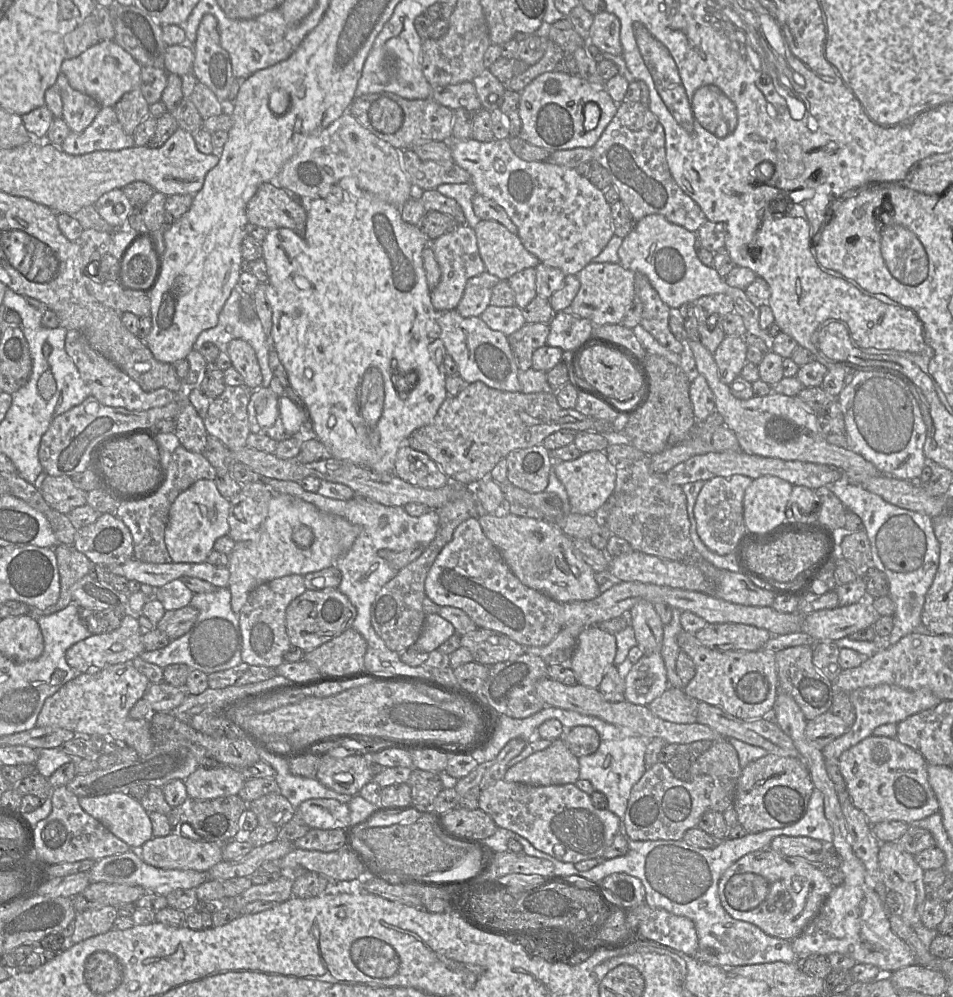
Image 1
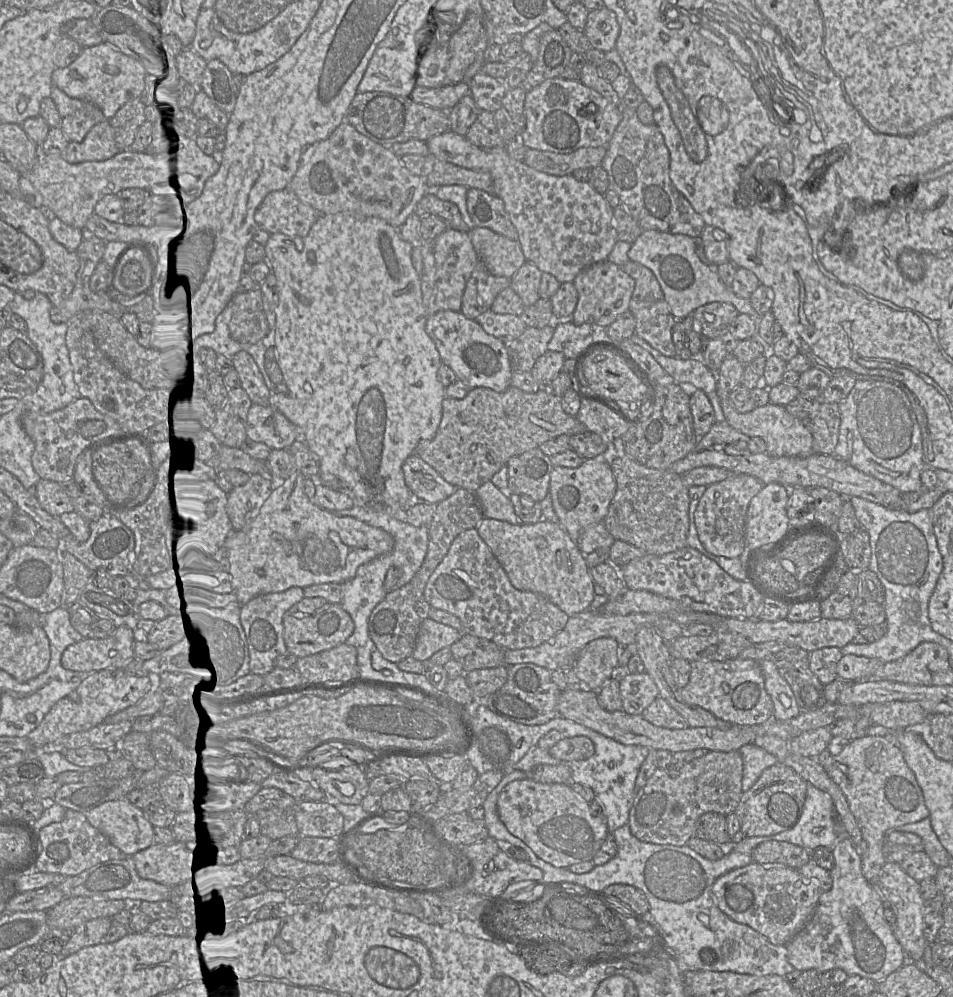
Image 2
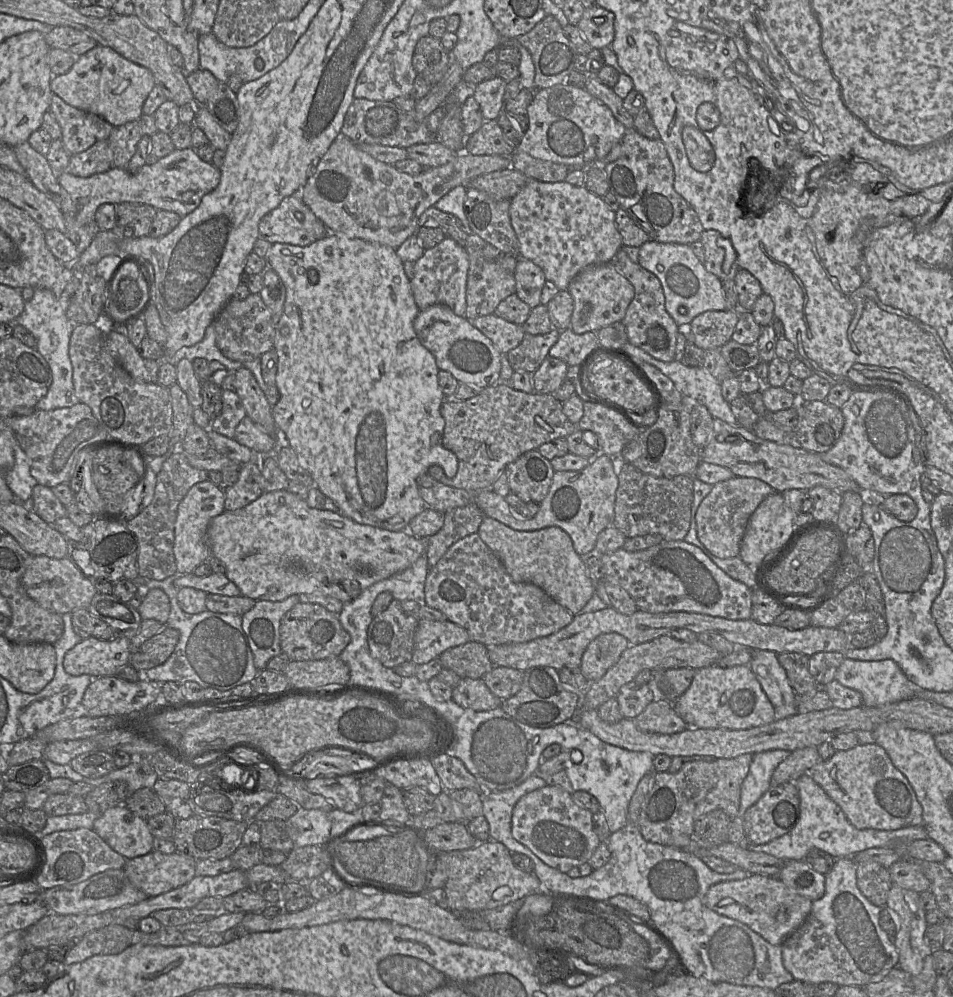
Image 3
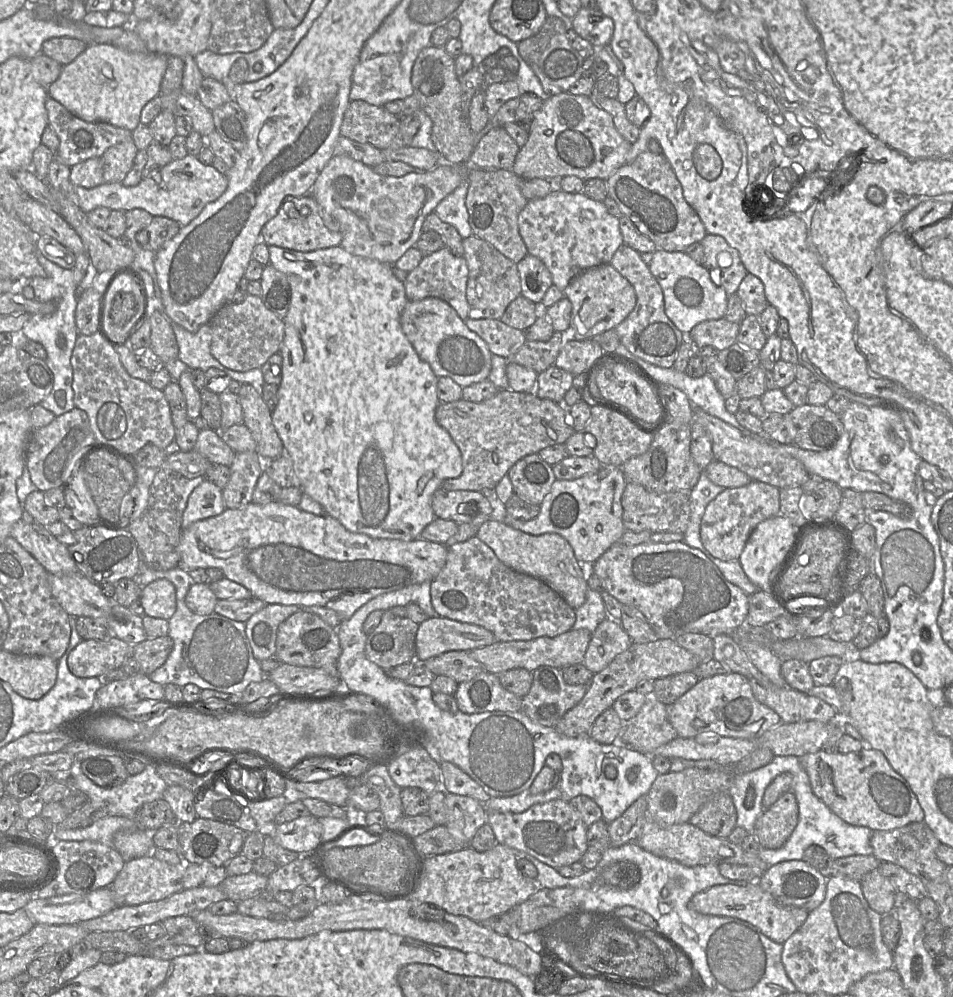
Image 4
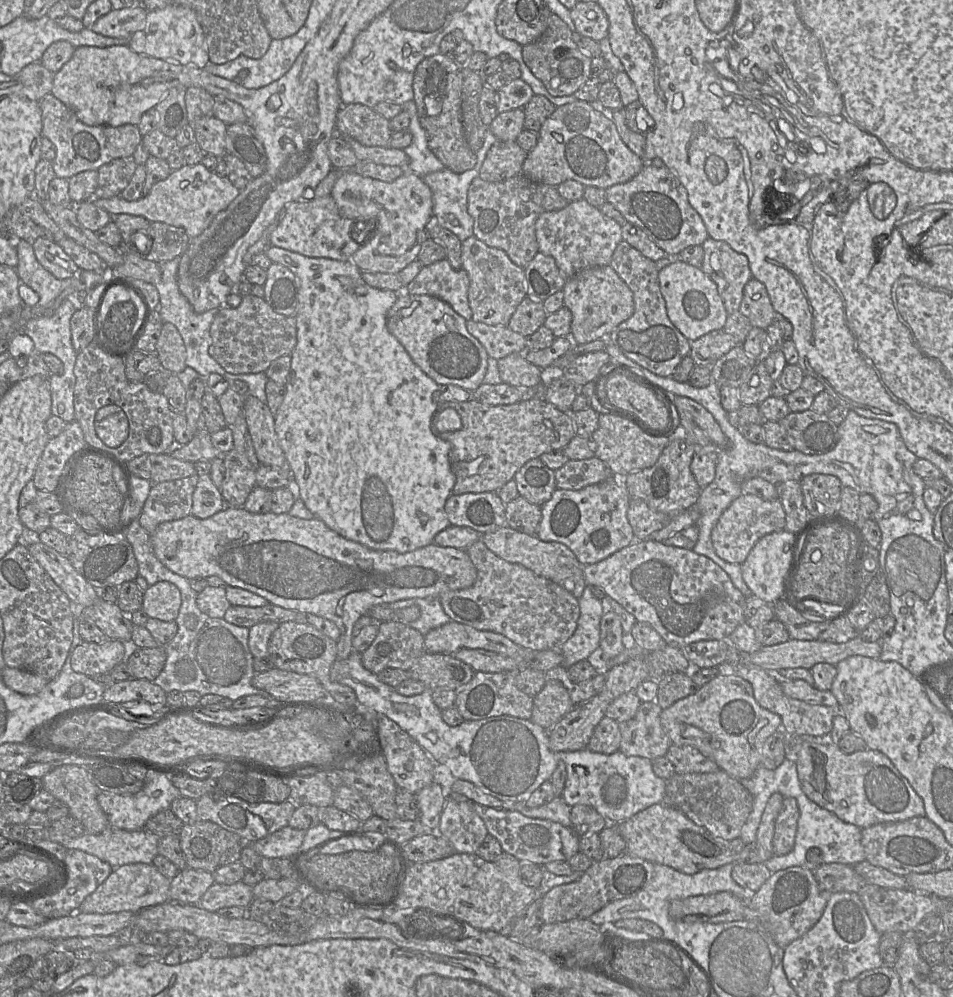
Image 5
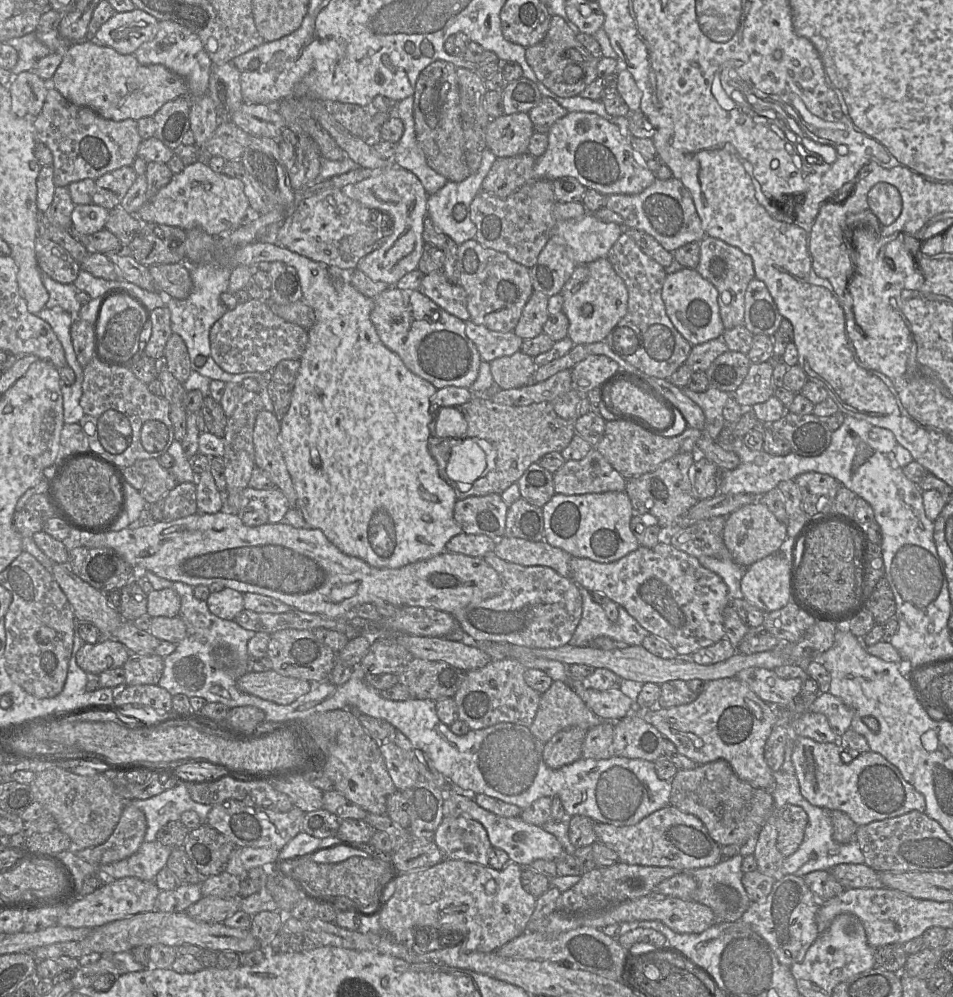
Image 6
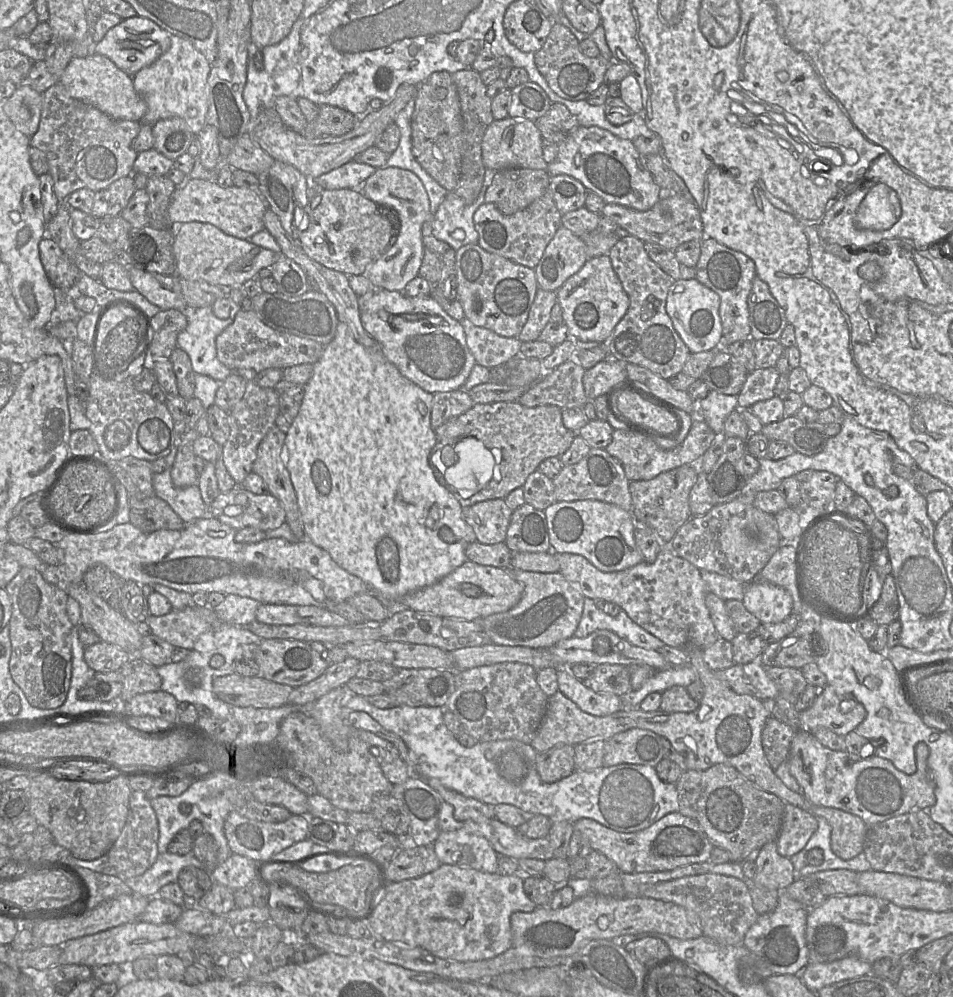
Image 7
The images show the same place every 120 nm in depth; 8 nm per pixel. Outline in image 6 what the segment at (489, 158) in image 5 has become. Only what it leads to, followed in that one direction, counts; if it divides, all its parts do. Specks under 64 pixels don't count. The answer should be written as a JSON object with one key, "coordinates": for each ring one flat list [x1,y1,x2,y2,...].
{"coordinates":[[529,153,497,157,482,182,482,190,505,198,534,177,535,157]]}

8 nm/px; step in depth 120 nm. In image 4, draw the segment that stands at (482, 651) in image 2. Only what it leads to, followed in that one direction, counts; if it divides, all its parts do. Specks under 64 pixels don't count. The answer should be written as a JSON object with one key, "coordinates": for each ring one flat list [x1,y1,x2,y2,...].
{"coordinates":[[463,650,445,652,419,663,423,663,435,676,448,676,457,683,467,682,485,671,483,665,470,656,469,651]]}

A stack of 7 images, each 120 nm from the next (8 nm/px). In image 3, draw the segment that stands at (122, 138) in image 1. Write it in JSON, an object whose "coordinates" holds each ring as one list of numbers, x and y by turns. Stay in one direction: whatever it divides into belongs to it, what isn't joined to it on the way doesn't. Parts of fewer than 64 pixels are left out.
{"coordinates":[[108,139,96,142,87,150,70,157,67,172,78,177,90,177,113,167,113,153]]}

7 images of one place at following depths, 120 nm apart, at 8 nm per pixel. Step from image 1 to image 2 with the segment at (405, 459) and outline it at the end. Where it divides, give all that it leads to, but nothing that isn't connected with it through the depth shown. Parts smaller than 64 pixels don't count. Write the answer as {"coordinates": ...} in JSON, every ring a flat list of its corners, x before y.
{"coordinates":[[415,453,404,461,402,471,407,487,419,502,436,505,458,489]]}

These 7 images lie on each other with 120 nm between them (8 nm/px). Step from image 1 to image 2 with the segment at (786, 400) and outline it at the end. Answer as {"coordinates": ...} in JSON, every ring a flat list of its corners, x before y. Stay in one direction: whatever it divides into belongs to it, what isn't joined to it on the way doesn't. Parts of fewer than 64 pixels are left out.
{"coordinates":[[717,384,717,395,725,416,725,421,735,430,749,436,759,437,766,444,766,453,773,457,807,457,814,453,813,437,806,424,790,415,785,406,768,403,756,407,747,413,739,413,730,400,730,393,724,391]]}

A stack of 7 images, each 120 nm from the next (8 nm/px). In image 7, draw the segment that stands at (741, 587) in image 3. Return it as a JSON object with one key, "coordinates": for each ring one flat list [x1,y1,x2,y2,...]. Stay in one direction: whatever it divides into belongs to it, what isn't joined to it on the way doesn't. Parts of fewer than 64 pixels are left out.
{"coordinates":[[663,547,656,560,651,564,642,561,631,568,617,572,603,572,579,554,556,554,556,559,560,566,559,573,585,598,602,599,619,605,636,624,667,646,675,648,693,647,705,650,719,638,705,604,705,597,709,593,709,588,703,580,700,570,689,561,677,556,669,547]]}

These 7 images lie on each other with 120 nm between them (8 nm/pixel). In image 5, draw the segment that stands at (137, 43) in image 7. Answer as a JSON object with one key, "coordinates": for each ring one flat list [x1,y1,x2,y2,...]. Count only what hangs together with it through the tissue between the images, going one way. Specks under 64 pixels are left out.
{"coordinates":[[141,5,120,10,111,10,100,17,90,29,97,34,130,40,134,33,145,26,148,11]]}

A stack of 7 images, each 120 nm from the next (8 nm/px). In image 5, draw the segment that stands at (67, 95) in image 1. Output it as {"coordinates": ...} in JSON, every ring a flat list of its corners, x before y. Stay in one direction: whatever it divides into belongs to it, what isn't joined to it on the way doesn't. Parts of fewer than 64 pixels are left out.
{"coordinates":[[51,93,40,101,42,116,42,137,48,138,55,146,56,156,53,170,56,177,69,179,87,171,98,170,114,159,133,156,143,136,135,125,88,126,82,123,76,114]]}

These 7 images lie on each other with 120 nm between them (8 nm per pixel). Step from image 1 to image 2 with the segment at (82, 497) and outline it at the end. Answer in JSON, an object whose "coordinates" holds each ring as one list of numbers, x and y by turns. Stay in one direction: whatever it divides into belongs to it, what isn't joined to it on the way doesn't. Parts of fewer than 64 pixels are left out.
{"coordinates":[[40,479,33,490,41,507,55,517,74,511,73,499,69,497,61,483]]}

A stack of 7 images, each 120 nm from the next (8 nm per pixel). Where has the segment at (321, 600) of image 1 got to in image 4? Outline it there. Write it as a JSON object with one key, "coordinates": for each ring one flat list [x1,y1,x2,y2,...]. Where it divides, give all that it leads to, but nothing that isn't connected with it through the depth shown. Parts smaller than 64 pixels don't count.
{"coordinates":[[302,608,291,614,278,626,275,655,282,663,321,668,329,675,340,678,337,669,340,654,341,646,336,628,325,623,319,616]]}

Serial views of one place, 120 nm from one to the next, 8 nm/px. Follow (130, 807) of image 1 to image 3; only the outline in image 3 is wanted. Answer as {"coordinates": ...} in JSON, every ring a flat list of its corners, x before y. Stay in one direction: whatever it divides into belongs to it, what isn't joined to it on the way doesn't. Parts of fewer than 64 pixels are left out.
{"coordinates":[[118,805,102,812,93,830,126,859,143,856,153,849,154,837,145,819]]}

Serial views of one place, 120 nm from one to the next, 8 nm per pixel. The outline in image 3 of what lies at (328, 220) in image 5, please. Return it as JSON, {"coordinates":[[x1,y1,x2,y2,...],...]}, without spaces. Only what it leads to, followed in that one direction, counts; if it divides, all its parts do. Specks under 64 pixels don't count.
{"coordinates":[[298,194,285,197,259,222,259,237,273,243,308,246,330,234]]}

